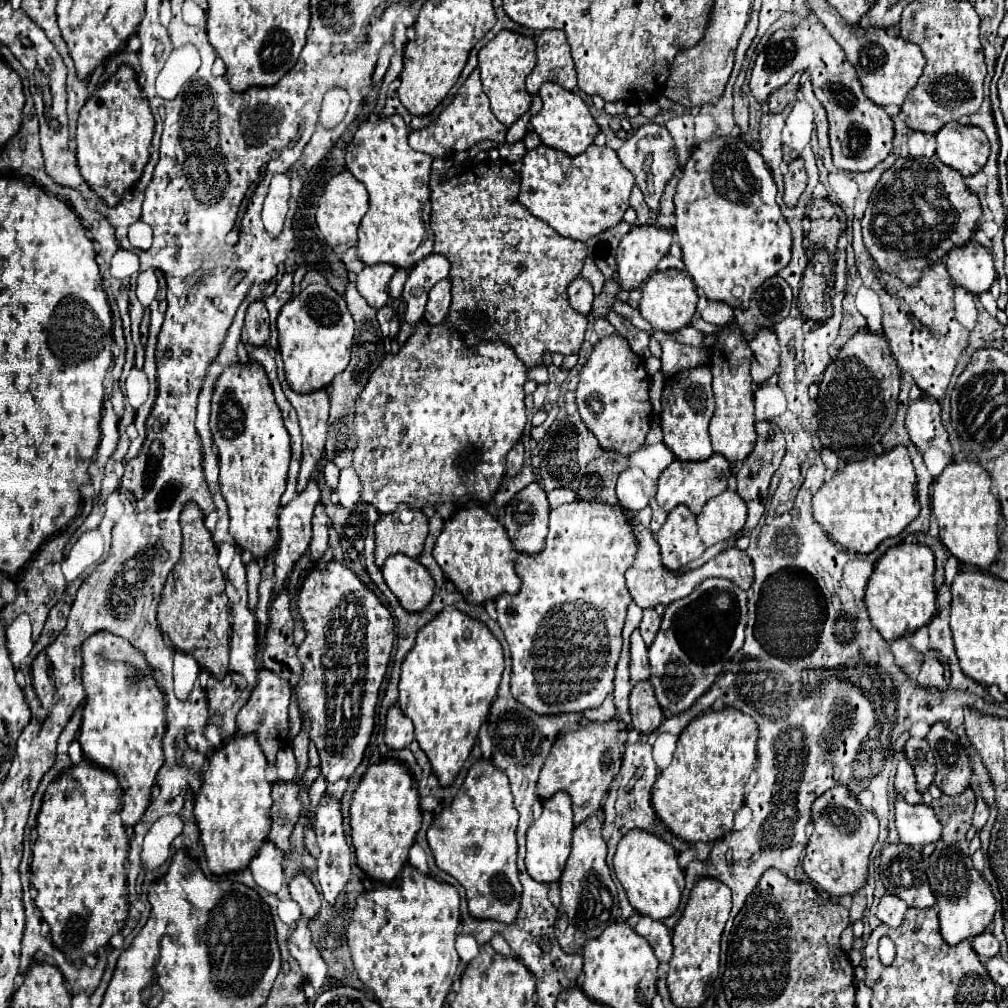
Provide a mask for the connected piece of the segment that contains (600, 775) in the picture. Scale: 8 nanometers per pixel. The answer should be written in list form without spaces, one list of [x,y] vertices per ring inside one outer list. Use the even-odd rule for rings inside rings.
[[[587,722],[577,730],[567,732],[565,736],[557,738],[551,748],[549,758],[545,760],[539,780],[537,792],[541,800],[549,800],[555,792],[565,790],[573,800],[573,824],[585,822],[589,816],[601,810],[603,798],[609,790],[611,780],[619,774],[621,768],[621,748],[617,744],[619,722]]]

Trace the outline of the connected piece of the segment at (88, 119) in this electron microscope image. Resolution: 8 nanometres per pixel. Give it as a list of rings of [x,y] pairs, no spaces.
[[[121,66],[115,76],[111,76],[83,106],[77,120],[77,166],[81,170],[87,186],[101,198],[107,206],[119,204],[125,192],[129,192],[143,174],[145,164],[149,162],[149,148],[153,138],[153,114],[147,100],[141,94],[137,76],[129,66]]]

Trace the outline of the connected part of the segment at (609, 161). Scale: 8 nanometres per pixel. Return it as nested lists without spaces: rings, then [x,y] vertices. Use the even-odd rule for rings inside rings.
[[[545,144],[539,148],[531,150],[523,158],[521,166],[521,194],[519,202],[539,220],[547,222],[557,234],[571,238],[571,240],[581,240],[587,242],[593,236],[599,236],[607,228],[617,226],[623,220],[625,210],[631,206],[631,190],[633,190],[633,176],[631,172],[621,164],[617,158],[617,152],[611,150],[609,146],[595,146],[591,144],[583,154],[579,156],[567,156],[559,150],[553,150]]]

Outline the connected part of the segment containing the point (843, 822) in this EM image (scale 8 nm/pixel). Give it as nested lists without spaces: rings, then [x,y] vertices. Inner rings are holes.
[[[835,786],[819,796],[813,804],[813,834],[803,860],[805,874],[831,896],[855,894],[867,878],[871,848],[879,834],[877,816],[849,798],[847,788]]]

